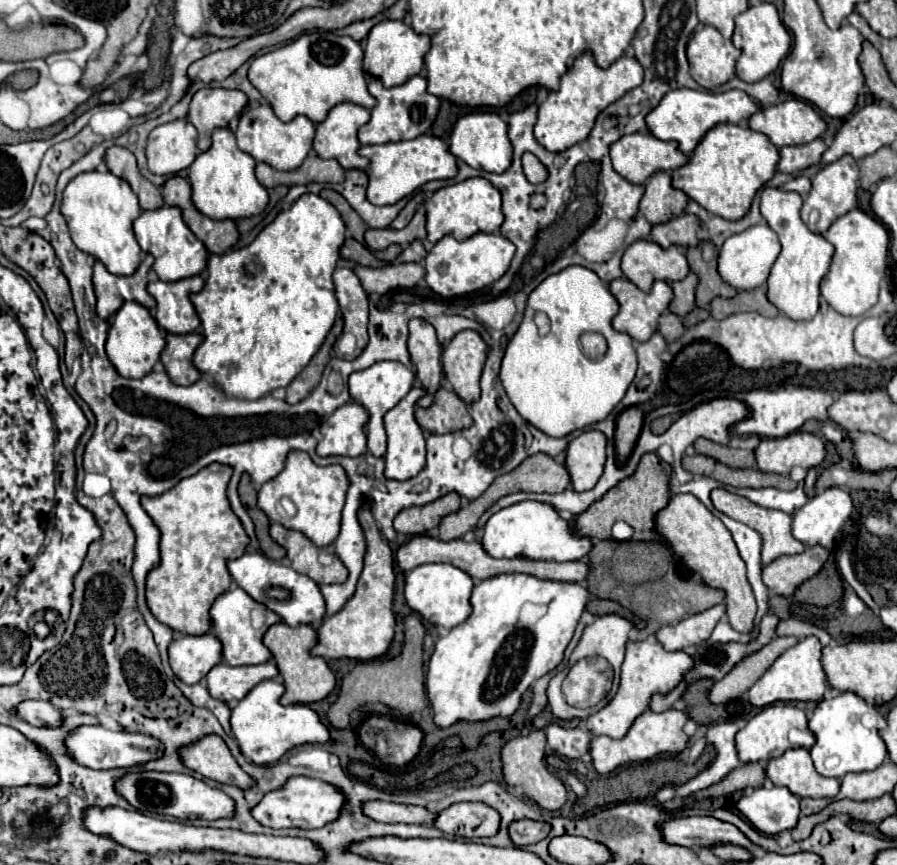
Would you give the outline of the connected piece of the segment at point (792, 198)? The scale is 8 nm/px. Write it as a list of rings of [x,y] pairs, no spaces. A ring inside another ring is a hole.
[[[770,187],[762,191],[760,213],[766,219],[766,223],[778,233],[782,243],[782,251],[766,283],[768,299],[790,319],[808,321],[818,313],[820,281],[828,273],[828,267],[834,255],[834,245],[828,243],[822,235],[812,233],[802,223],[800,207],[802,207],[802,197],[794,191],[782,191],[782,189],[770,189]]]

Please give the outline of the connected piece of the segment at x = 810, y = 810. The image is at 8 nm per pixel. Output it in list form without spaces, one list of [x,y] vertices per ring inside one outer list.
[[[806,797],[806,799],[800,799],[800,805],[802,805],[802,815],[814,815],[814,813],[820,813],[824,807],[826,807],[826,799],[812,799],[812,797]]]

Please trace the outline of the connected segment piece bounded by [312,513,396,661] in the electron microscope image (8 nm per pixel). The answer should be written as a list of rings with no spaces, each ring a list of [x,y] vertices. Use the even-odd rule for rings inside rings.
[[[360,513],[360,525],[366,535],[366,557],[364,557],[364,571],[358,579],[358,587],[354,597],[344,605],[342,611],[326,619],[318,627],[318,645],[312,649],[314,655],[328,657],[328,659],[376,659],[382,657],[394,639],[394,627],[396,627],[396,615],[392,611],[394,601],[394,589],[396,589],[396,573],[394,573],[394,553],[388,545],[388,541],[382,537],[382,533],[376,527],[376,521],[362,517]]]

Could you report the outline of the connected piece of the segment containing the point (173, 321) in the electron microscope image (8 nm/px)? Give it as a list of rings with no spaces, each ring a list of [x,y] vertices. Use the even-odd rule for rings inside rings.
[[[200,275],[164,283],[148,283],[150,295],[156,299],[156,321],[168,333],[194,333],[200,329],[200,317],[188,297],[188,293],[198,293],[204,287]]]

